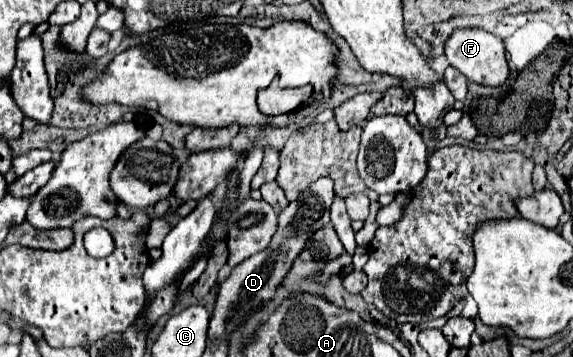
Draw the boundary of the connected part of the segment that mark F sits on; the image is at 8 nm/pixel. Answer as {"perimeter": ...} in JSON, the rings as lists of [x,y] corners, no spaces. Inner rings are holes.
{"perimeter":[[[456,28],[452,36],[446,40],[446,58],[448,62],[460,70],[468,80],[482,84],[504,84],[510,72],[508,62],[504,58],[504,42],[484,28]]]}

